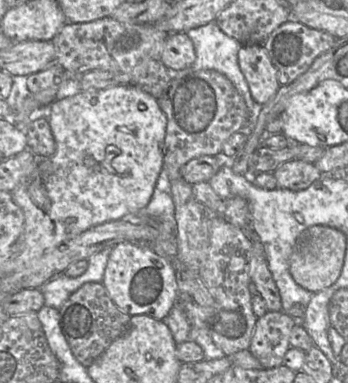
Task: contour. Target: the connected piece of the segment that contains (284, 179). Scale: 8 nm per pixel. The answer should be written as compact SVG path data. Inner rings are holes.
M290 160L281 164L273 174L277 188L292 191L307 189L322 176L313 163L300 160Z

